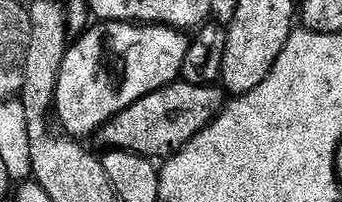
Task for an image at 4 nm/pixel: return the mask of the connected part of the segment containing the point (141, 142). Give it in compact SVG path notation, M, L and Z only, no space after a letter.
M182 80L170 82L149 96L141 96L129 104L120 114L113 116L97 131L97 139L107 150L128 150L142 158L166 160L171 158L193 136L197 136L209 123L222 112L225 94L218 85L194 86Z

